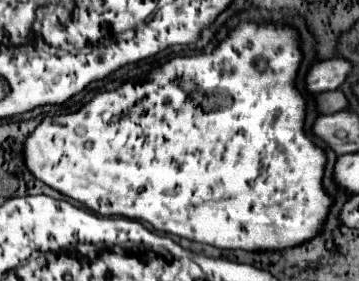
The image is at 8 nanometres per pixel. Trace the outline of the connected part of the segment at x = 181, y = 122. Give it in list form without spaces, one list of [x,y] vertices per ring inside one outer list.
[[[241,22],[215,50],[213,54],[199,54],[199,56],[193,56],[193,60],[189,58],[173,58],[171,62],[167,62],[165,66],[161,66],[159,70],[153,70],[149,72],[145,78],[133,78],[133,80],[127,80],[125,84],[121,84],[117,90],[111,90],[111,92],[101,92],[97,94],[87,106],[83,106],[79,112],[68,112],[66,114],[55,115],[53,117],[46,117],[33,134],[27,136],[27,142],[25,142],[25,164],[27,168],[31,168],[31,172],[35,174],[35,178],[43,180],[47,186],[59,190],[61,194],[81,202],[83,206],[103,214],[103,216],[127,216],[127,218],[133,218],[133,220],[143,220],[143,222],[149,222],[155,230],[161,230],[161,232],[167,232],[167,234],[175,234],[175,236],[181,236],[181,238],[187,238],[187,240],[195,240],[195,242],[203,242],[203,244],[211,244],[211,246],[217,246],[217,248],[241,248],[241,250],[249,250],[249,252],[257,252],[257,250],[283,250],[283,248],[291,248],[291,246],[297,246],[305,240],[311,240],[317,236],[317,232],[321,232],[323,228],[323,222],[327,218],[327,212],[329,212],[329,206],[331,206],[331,198],[325,194],[321,182],[323,182],[323,168],[325,168],[325,152],[319,150],[315,146],[315,142],[303,132],[303,118],[305,118],[305,100],[303,96],[295,90],[293,86],[293,80],[295,80],[295,74],[297,74],[297,68],[301,64],[301,52],[299,52],[299,36],[293,28],[289,26],[275,26],[275,24],[255,24],[255,22]]]

